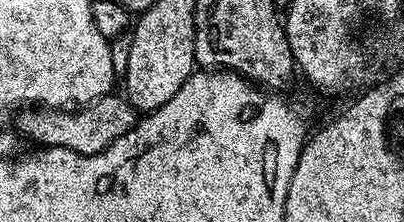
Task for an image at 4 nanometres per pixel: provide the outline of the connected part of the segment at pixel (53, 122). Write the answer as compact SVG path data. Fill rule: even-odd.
M107 95L95 101L93 105L71 109L44 109L41 107L26 107L17 114L17 132L30 141L39 141L42 147L55 145L71 149L84 155L92 155L104 151L120 135L127 133L136 124L136 110L130 106L125 96ZM22 113L22 114L21 114Z

